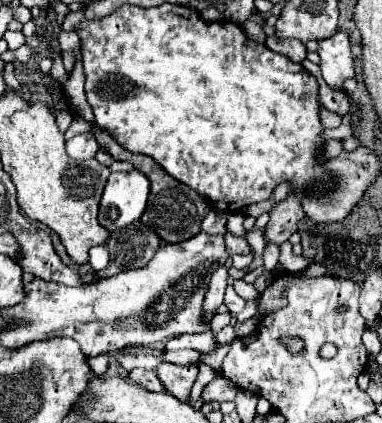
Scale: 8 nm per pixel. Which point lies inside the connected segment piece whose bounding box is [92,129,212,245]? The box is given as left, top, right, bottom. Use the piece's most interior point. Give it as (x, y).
(174, 212)

